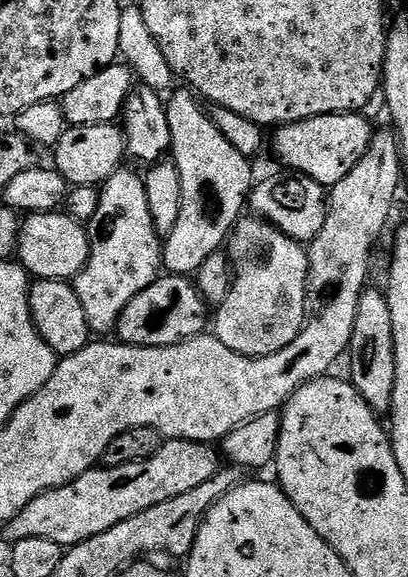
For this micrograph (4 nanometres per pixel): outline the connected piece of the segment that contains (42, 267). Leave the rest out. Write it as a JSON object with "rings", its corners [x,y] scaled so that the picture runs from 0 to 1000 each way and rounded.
{"rings":[[[159,366],[130,369],[76,369],[54,388],[49,414],[44,416],[42,451],[56,466],[74,475],[76,482],[108,487],[172,487],[189,480],[221,447],[221,416],[211,406],[208,388],[176,380]]]}

